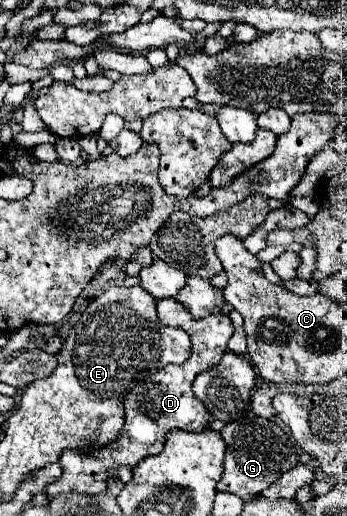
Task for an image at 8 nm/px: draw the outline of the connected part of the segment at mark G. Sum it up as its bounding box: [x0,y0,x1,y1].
[217,418,297,500]

